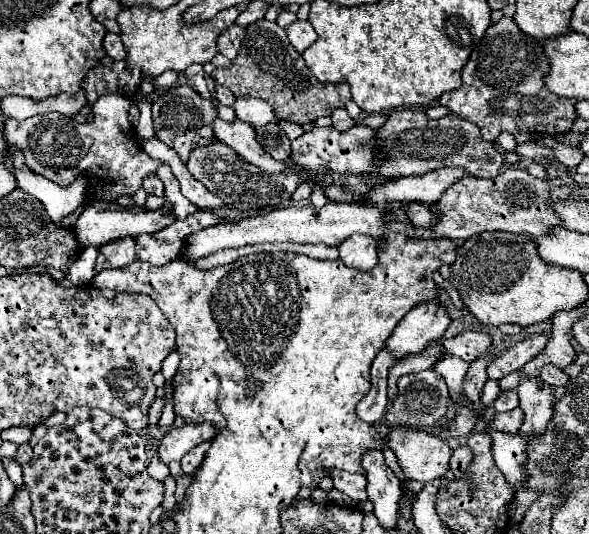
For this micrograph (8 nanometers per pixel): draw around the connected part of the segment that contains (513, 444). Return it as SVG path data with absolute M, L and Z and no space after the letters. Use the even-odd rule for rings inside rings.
M486 427L486 433L492 435L492 441L494 441L492 453L494 453L496 465L500 465L500 471L504 473L508 483L512 483L514 491L526 489L524 487L526 473L522 469L522 463L526 459L526 455L524 455L526 439L522 439L520 435L504 435L490 427Z

